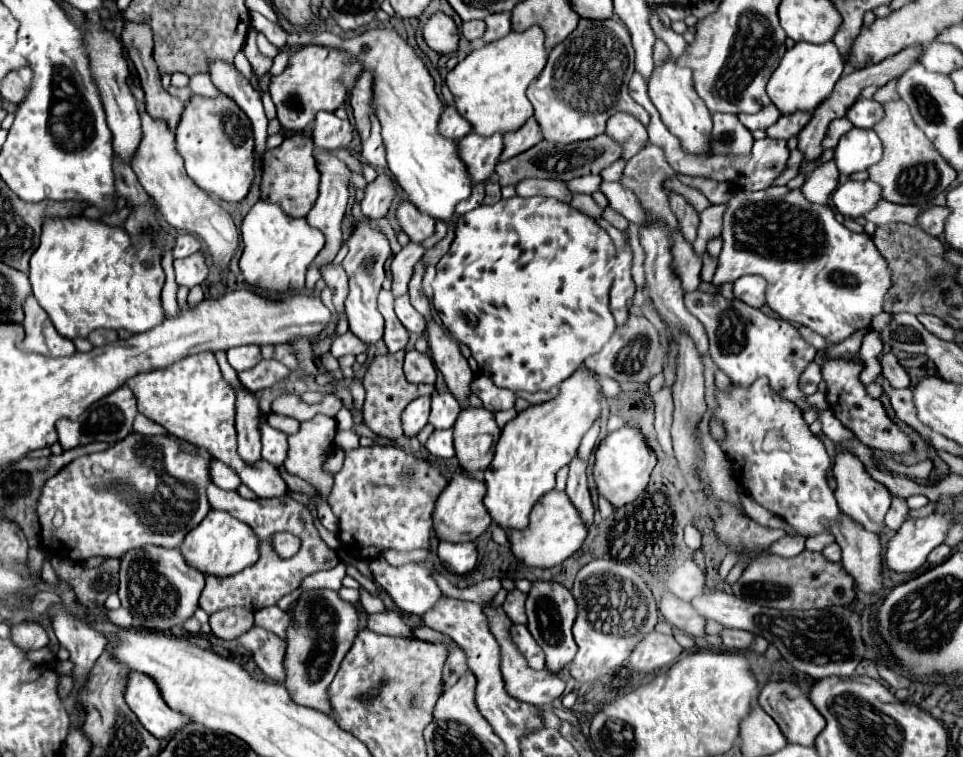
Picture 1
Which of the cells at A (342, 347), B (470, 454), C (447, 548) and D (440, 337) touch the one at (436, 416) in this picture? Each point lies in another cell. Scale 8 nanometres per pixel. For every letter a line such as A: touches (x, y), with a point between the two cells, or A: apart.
A: apart
B: touches (456, 418)
C: apart
D: touches (455, 398)

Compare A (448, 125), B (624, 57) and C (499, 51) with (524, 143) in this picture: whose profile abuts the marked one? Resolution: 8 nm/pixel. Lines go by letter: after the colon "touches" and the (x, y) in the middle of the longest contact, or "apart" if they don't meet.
A: apart
B: touches (539, 126)
C: touches (519, 127)

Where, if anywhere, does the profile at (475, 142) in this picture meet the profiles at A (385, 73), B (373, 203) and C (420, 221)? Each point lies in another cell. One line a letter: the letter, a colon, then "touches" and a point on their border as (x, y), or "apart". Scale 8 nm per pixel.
A: touches (463, 162)
B: apart
C: apart

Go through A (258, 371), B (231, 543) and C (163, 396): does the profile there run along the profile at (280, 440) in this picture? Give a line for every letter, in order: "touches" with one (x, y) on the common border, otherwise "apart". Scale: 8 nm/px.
A: apart
B: apart
C: touches (269, 462)

